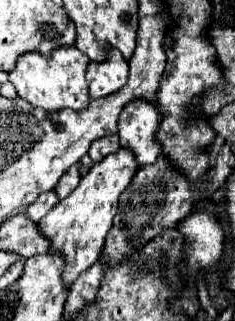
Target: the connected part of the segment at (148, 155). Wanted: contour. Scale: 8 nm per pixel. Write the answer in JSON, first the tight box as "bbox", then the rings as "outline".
{"bbox":[119,100,161,168],"outline":[[[133,100],[119,116],[119,142],[121,148],[133,152],[139,168],[153,164],[161,152],[157,144],[159,114],[151,102]]]}

